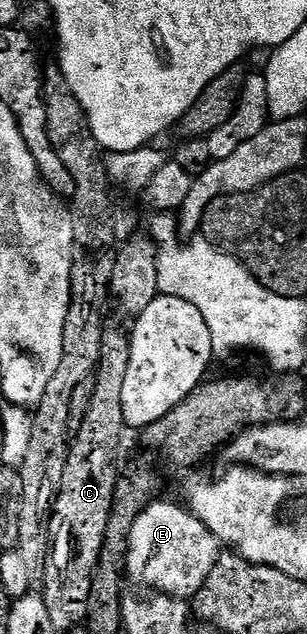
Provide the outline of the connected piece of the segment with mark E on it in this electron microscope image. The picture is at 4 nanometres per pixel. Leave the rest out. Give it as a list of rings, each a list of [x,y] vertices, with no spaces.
[[[159,501],[148,505],[136,517],[136,525],[132,525],[126,573],[146,587],[142,589],[190,601],[208,581],[208,573],[212,573],[219,554],[218,538],[195,515],[174,503]]]

